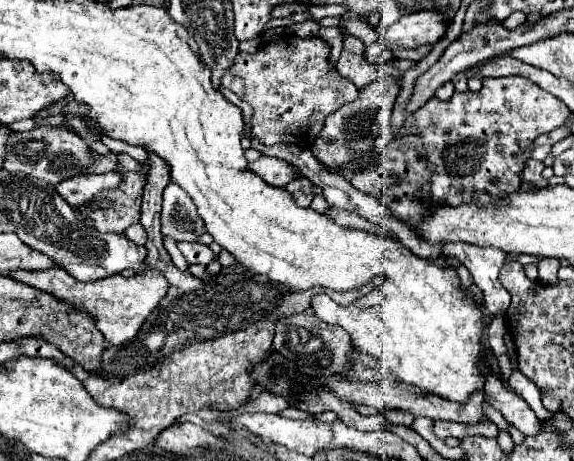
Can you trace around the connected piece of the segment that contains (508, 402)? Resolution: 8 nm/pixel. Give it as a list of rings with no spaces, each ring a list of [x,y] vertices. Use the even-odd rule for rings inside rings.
[[[497,371],[489,375],[485,383],[485,401],[497,409],[513,427],[517,427],[525,437],[537,435],[541,431],[539,419],[533,415],[531,407],[515,393],[509,393],[497,377]]]

